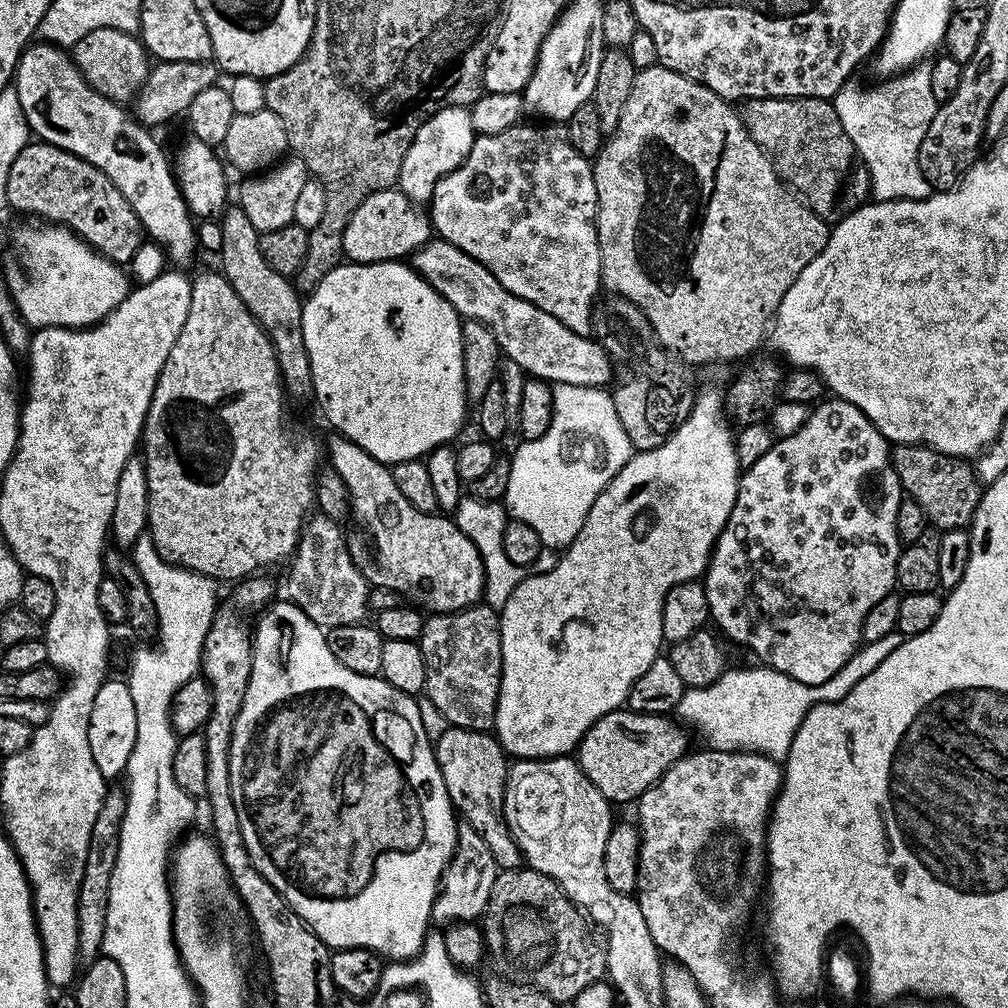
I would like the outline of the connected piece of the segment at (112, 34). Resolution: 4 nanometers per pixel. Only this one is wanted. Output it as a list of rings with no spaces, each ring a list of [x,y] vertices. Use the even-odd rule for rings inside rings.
[[[103,28],[90,30],[70,50],[72,60],[80,67],[86,82],[98,94],[117,102],[132,102],[146,82],[150,71],[150,53],[133,33]],[[128,100],[128,101],[124,101]]]

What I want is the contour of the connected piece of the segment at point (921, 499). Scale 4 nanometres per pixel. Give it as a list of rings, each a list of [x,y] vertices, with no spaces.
[[[898,444],[892,448],[892,465],[898,474],[903,495],[922,506],[925,521],[933,529],[947,530],[950,528],[967,529],[972,522],[972,516],[980,504],[982,485],[976,478],[976,469],[967,459],[959,456],[947,456],[927,444]]]

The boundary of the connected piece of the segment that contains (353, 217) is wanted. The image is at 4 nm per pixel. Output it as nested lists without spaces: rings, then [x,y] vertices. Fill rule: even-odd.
[[[393,186],[378,190],[350,214],[344,231],[344,260],[353,264],[373,264],[387,260],[403,261],[433,239],[434,229],[429,213]]]

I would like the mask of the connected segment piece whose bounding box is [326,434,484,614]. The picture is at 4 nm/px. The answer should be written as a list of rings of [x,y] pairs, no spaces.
[[[332,434],[332,437],[328,440],[328,448],[326,444],[326,452],[327,455],[328,452],[332,455],[330,466],[334,470],[338,470],[338,474],[342,474],[342,482],[346,482],[348,503],[350,505],[350,521],[352,520],[352,529],[349,527],[346,532],[350,558],[354,558],[358,570],[368,579],[368,583],[372,588],[394,590],[405,601],[411,602],[413,605],[419,606],[421,609],[427,610],[432,614],[437,612],[457,612],[463,608],[470,608],[474,604],[481,603],[484,595],[484,566],[482,558],[478,554],[478,546],[474,546],[474,542],[470,542],[470,538],[466,538],[466,534],[456,524],[455,519],[449,518],[444,514],[429,514],[418,510],[414,506],[410,506],[410,502],[406,502],[406,498],[402,498],[402,490],[398,490],[398,486],[394,486],[391,467],[378,462],[370,454],[366,454],[366,450],[362,450],[357,444],[346,439],[345,436]]]

